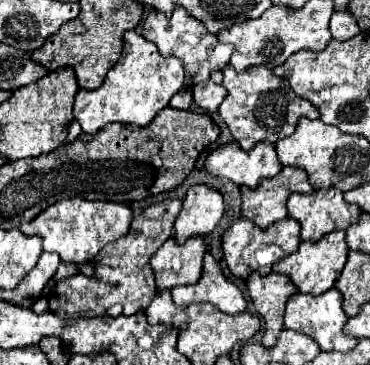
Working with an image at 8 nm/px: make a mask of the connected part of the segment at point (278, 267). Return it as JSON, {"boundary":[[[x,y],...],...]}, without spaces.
{"boundary":[[[340,230],[340,232],[330,232],[328,236],[324,236],[320,242],[302,242],[298,252],[282,258],[280,262],[276,262],[272,266],[274,272],[280,272],[280,274],[286,274],[292,278],[294,286],[298,288],[298,292],[304,292],[304,294],[322,294],[326,290],[330,290],[336,282],[336,278],[340,276],[346,260],[348,260],[348,244],[346,244],[346,232]]]}

